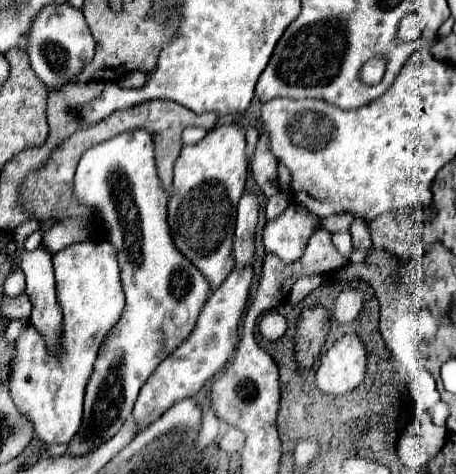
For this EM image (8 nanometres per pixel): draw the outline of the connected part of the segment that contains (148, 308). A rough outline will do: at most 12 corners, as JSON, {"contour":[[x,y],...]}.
{"contour":[[137,130],[81,156],[127,304],[99,348],[67,454],[117,434],[211,294],[189,260],[157,270]]}

